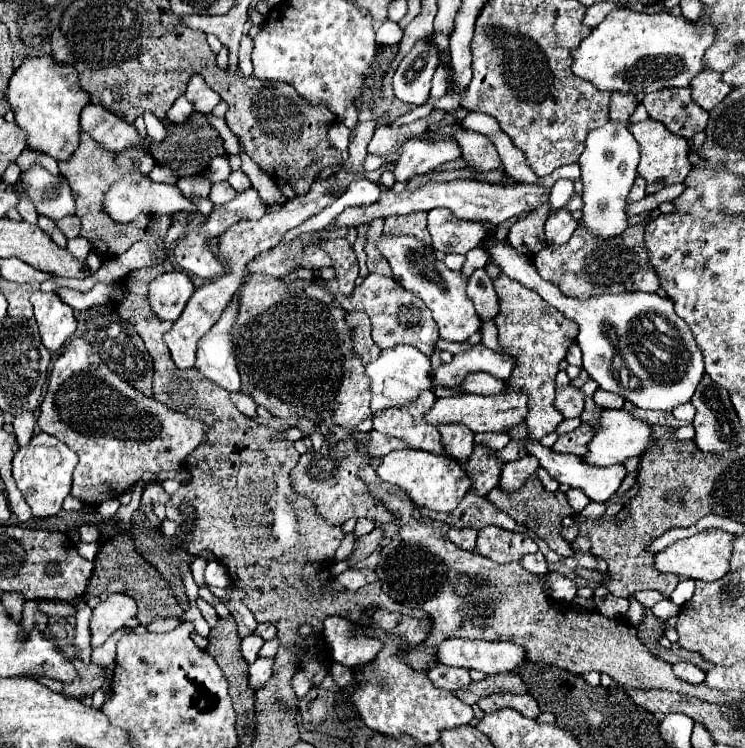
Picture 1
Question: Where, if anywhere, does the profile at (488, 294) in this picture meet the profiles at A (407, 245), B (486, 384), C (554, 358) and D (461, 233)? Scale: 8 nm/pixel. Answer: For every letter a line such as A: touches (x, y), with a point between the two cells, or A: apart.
A: touches (473, 304)
B: apart
C: touches (497, 299)
D: apart

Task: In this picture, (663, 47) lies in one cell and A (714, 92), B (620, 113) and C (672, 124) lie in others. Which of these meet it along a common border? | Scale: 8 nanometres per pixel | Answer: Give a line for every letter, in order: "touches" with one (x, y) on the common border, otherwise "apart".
A: touches (696, 74)
B: touches (623, 92)
C: touches (667, 87)

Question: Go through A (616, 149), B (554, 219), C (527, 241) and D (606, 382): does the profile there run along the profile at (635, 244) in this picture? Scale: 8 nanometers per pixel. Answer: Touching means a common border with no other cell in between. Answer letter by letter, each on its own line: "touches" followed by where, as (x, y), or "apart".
A: touches (601, 237)
B: touches (567, 240)
C: touches (538, 251)
D: touches (581, 298)

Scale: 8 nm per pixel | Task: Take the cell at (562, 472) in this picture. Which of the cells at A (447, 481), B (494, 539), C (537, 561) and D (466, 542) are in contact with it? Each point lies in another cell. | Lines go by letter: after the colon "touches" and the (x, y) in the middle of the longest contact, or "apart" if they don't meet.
A: apart
B: apart
C: apart
D: apart

